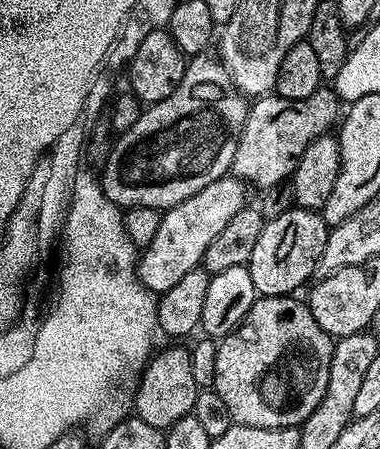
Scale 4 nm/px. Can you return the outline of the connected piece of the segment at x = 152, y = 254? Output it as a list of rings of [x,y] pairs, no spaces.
[[[225,176],[214,180],[214,184],[206,184],[202,192],[194,192],[190,200],[182,200],[182,204],[172,206],[163,211],[158,232],[148,247],[139,255],[139,278],[141,283],[156,296],[166,292],[166,288],[174,288],[174,283],[186,276],[186,272],[201,265],[206,248],[210,248],[210,240],[230,224],[230,219],[246,204],[244,198],[245,183],[236,176]]]

